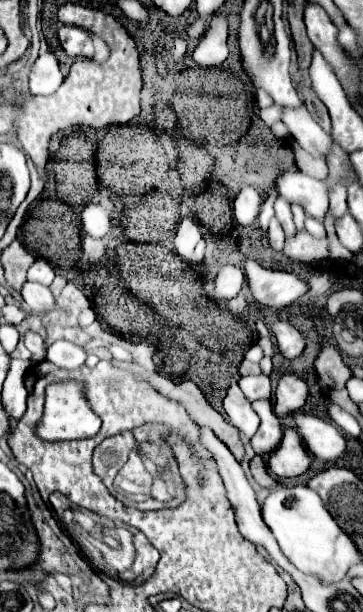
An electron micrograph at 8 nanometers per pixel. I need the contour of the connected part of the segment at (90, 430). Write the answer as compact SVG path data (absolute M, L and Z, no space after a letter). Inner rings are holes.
M65 381L49 385L46 388L46 396L44 415L34 427L36 437L44 441L70 441L70 439L90 439L100 431L100 417L94 415L94 411L88 407L88 401L84 399L84 393L80 391L78 383ZM54 423L62 425L56 429Z

